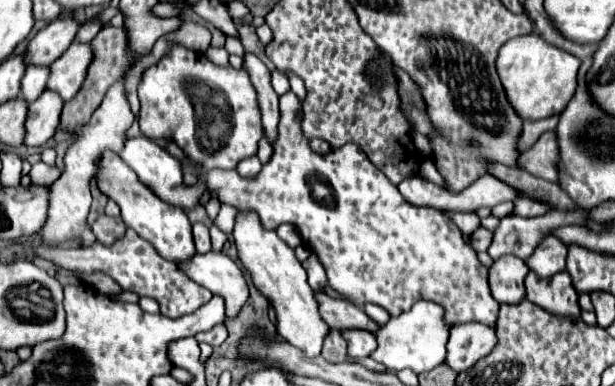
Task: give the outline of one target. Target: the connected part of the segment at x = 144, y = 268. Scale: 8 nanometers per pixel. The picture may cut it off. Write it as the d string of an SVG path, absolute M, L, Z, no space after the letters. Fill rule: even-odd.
M127 229L125 237L117 239L111 245L103 245L103 243L95 241L93 245L81 245L77 249L61 249L61 247L45 247L45 245L35 247L35 249L49 251L47 261L53 261L53 255L55 255L53 251L67 251L67 253L59 253L59 259L53 263L59 267L77 271L77 273L105 273L111 279L115 279L115 283L121 289L133 291L139 297L157 299L161 305L161 313L171 319L197 311L201 305L205 305L213 297L213 293L209 293L209 289L191 281L177 265L159 257L157 251L153 249L153 245L149 245L149 241L141 239L133 229ZM61 255L67 255L67 257L61 257Z

